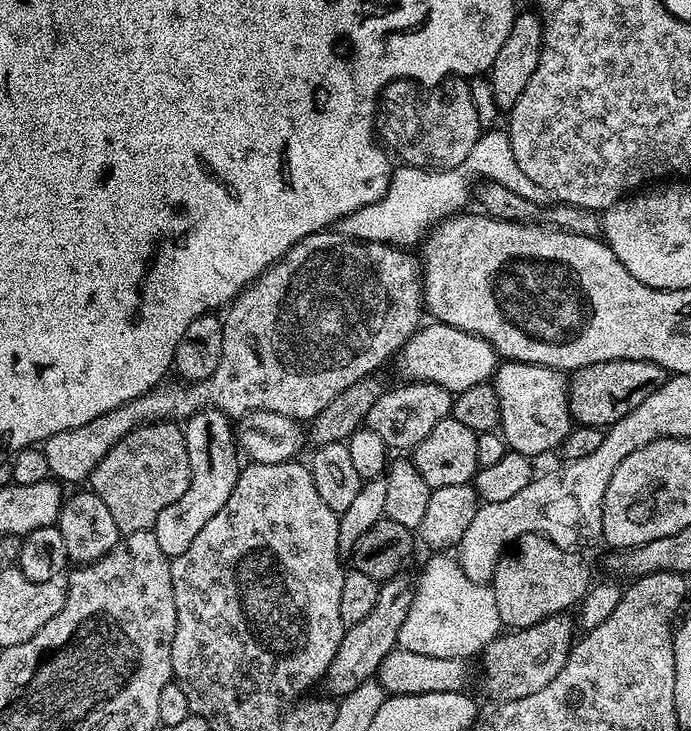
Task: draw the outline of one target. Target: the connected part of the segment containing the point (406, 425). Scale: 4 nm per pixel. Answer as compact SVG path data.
M413 380L400 382L397 385L397 388L389 387L380 395L378 402L370 406L366 426L374 430L374 434L378 434L378 438L382 438L382 442L386 442L389 449L415 450L422 442L422 438L426 438L426 434L430 434L430 430L438 426L438 422L451 417L454 396L453 393L447 392L441 384L434 382Z

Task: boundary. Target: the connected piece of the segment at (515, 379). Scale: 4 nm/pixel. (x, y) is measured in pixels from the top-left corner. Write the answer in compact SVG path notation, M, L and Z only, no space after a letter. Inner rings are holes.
M509 360L497 367L494 387L500 407L500 426L504 440L511 451L529 458L537 458L543 452L552 452L563 445L574 427L568 405L569 377L559 368L547 368L541 364L523 364Z

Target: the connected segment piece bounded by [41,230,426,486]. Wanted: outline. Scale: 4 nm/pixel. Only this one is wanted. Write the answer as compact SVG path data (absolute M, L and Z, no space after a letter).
M325 230L315 232L306 238L302 238L294 247L289 250L286 255L277 262L271 264L262 275L255 280L253 284L248 285L235 300L232 301L227 309L228 316L223 317L224 333L222 334L222 362L218 362L218 370L214 370L214 374L204 380L197 381L193 384L176 384L163 383L158 387L148 391L144 395L140 395L136 399L132 399L130 403L122 405L120 408L107 411L106 414L99 415L93 421L88 422L85 426L75 427L74 430L62 431L59 434L51 435L46 441L43 441L41 448L46 456L46 466L49 473L61 485L76 484L72 486L80 486L80 484L89 479L94 470L94 466L98 462L102 462L102 458L109 453L126 434L132 432L136 428L143 425L170 422L173 420L187 419L200 410L207 408L216 408L220 412L224 412L229 418L243 418L253 412L277 412L278 414L286 414L286 418L294 418L301 422L310 422L322 410L326 410L326 406L330 406L330 398L338 398L338 394L342 390L346 390L346 386L354 386L354 382L358 382L362 378L379 373L380 367L384 363L391 361L396 353L400 351L400 347L415 334L416 329L421 327L422 319L426 309L424 307L424 285L422 283L422 264L419 259L416 260L411 256L411 251L405 250L403 247L395 244L383 244L382 242L366 242L365 240L355 240L349 236L344 236L339 230Z

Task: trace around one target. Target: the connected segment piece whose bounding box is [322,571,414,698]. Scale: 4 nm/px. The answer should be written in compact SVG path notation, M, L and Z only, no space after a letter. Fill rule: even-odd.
M402 571L383 581L378 602L374 602L370 614L366 614L362 622L354 622L345 627L342 642L338 642L338 654L334 654L334 662L330 662L322 681L322 688L328 691L325 693L329 697L339 698L350 694L350 690L358 690L358 686L373 679L380 671L382 658L386 658L386 654L397 647L398 630L402 630L402 622L406 622L406 614L410 614L414 591L413 577L408 575L407 571Z

